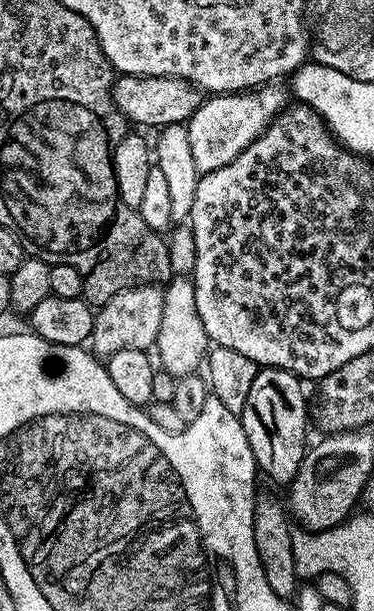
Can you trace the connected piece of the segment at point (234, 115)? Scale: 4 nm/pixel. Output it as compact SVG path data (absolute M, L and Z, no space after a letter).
M265 85L250 91L216 93L205 98L186 124L196 168L203 173L230 165L230 161L234 161L234 157L253 143L284 110L290 99L289 92L285 88L284 91L280 85Z

